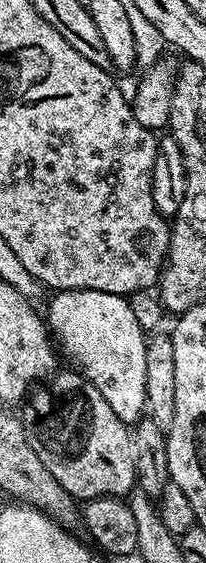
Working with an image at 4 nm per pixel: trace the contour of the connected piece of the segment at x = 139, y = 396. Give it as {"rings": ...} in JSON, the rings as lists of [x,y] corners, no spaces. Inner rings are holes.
{"rings":[[[71,289],[70,291],[59,291],[52,296],[54,299],[49,303],[49,315],[47,314],[47,326],[51,332],[52,338],[55,340],[56,346],[59,348],[60,354],[70,359],[72,366],[80,373],[84,379],[91,381],[91,385],[95,385],[95,389],[99,389],[99,393],[103,393],[103,401],[107,401],[107,405],[111,405],[115,417],[119,417],[119,421],[123,421],[127,425],[133,425],[142,418],[145,411],[145,394],[147,393],[147,332],[140,327],[139,322],[135,319],[134,313],[131,311],[131,305],[128,298],[124,295],[116,295],[115,293],[99,293],[95,289]]]}

